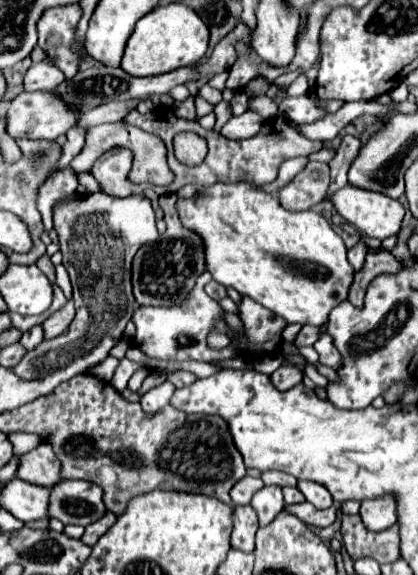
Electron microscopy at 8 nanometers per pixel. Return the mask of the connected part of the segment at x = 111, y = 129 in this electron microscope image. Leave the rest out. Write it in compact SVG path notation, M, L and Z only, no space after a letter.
M104 123L104 125L96 125L96 127L90 127L86 131L86 143L80 151L78 157L72 159L70 167L72 171L88 171L94 163L96 163L96 157L100 157L100 153L116 147L116 145L122 145L122 147L128 147L134 155L134 163L132 163L132 169L128 173L128 179L132 183L148 183L148 185L168 185L174 181L174 173L168 169L168 163L166 163L166 147L164 147L164 141L152 133L146 133L138 127L132 127L132 125L126 125L126 123Z

